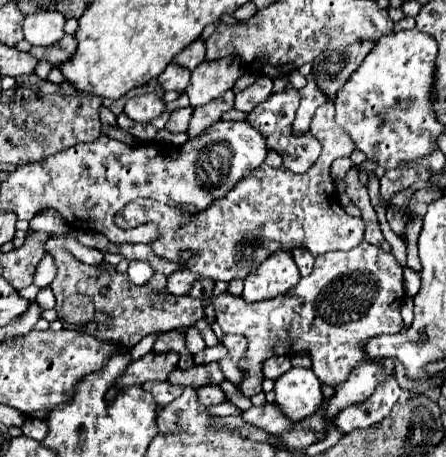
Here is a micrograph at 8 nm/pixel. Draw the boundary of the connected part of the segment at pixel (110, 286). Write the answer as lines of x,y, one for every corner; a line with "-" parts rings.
54,249
50,253
56,259
56,267
58,267
56,279
50,283
52,293
56,297
54,309
60,313
62,301
70,297
72,293
82,293
92,297
94,309
96,309
94,317
80,331
86,331
86,327
90,327
88,333
96,339
102,339
102,341
110,339
126,349
132,349
146,335
152,335
156,331
170,331
176,327
190,327
198,319
204,317
202,299
192,299
188,295
182,295
182,297
170,295
162,273
154,273
146,285
134,285
126,273
118,273
116,267
110,263
100,263
96,267
90,267
74,259
64,249

